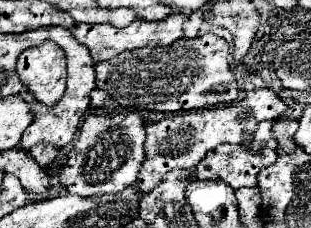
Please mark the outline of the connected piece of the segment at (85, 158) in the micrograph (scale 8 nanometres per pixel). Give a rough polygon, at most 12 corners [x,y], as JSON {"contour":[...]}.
{"contour":[[88,114],[58,178],[120,192],[144,158],[144,118]]}

